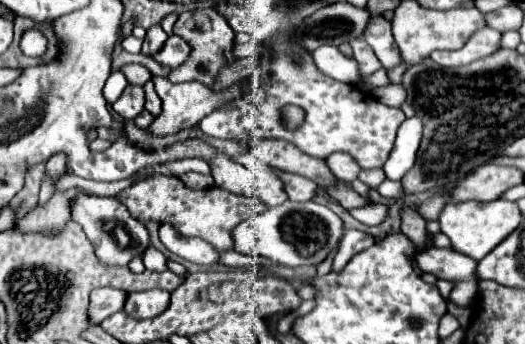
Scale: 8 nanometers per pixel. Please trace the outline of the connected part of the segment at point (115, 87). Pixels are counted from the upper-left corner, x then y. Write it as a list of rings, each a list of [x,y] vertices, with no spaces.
[[[111,74],[103,88],[103,96],[105,96],[107,104],[113,104],[123,94],[125,88],[127,88],[127,78],[123,74]]]

